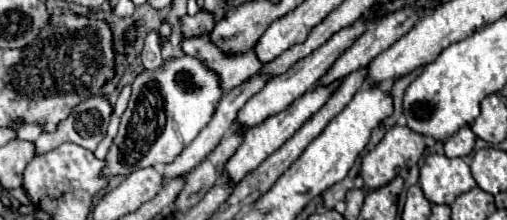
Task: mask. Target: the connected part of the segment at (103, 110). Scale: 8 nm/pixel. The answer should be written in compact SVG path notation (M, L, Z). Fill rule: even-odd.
M104 95L82 101L76 109L72 109L70 117L60 123L60 129L56 129L56 133L42 133L34 141L36 155L44 155L66 141L96 151L106 133L110 113L112 107Z

